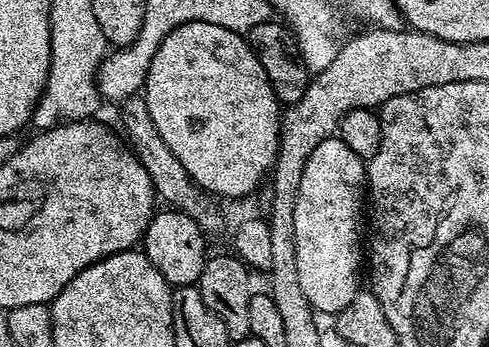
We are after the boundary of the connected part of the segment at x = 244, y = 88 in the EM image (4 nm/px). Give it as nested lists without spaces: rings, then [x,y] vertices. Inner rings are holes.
[[[204,21],[185,23],[172,29],[172,33],[168,33],[168,37],[164,37],[160,49],[156,49],[156,57],[152,57],[152,65],[148,69],[144,88],[144,98],[148,105],[148,113],[152,113],[152,122],[156,124],[156,129],[160,129],[160,137],[164,137],[168,149],[172,149],[173,155],[180,160],[180,165],[184,165],[184,169],[188,169],[192,181],[198,184],[203,191],[214,197],[223,195],[226,199],[242,199],[245,195],[253,196],[263,186],[264,180],[271,174],[271,168],[276,161],[282,111],[274,87],[268,81],[268,73],[264,73],[264,65],[260,65],[256,53],[239,32],[229,31],[220,25],[208,25]]]

